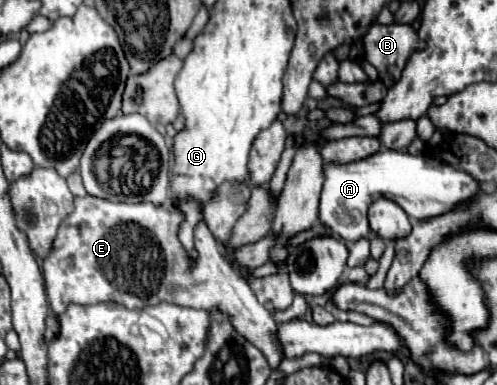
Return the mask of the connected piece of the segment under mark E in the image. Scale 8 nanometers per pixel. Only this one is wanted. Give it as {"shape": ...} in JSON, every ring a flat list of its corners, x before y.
{"shape":[[93,195,77,197,75,211,61,223,59,233,55,237,53,249,43,263,47,299,51,309,59,315,65,311,69,303,101,303,101,301,115,301,129,309,141,309,147,305,157,303,173,303,181,307,195,307,195,309,221,309,229,315,233,327,251,341,257,349,263,351,271,369,277,369,279,363,285,359,285,351,281,341,277,339,277,321,273,319,271,311,267,311,253,295,251,287,229,267,225,257,219,251,217,241,213,239,207,225,201,221,195,229,195,247,199,251,197,265,191,269,185,249,177,239,177,231,181,225,179,213,167,213,167,217,159,217,159,209,143,209,143,203,113,203,109,199,97,199]]}

